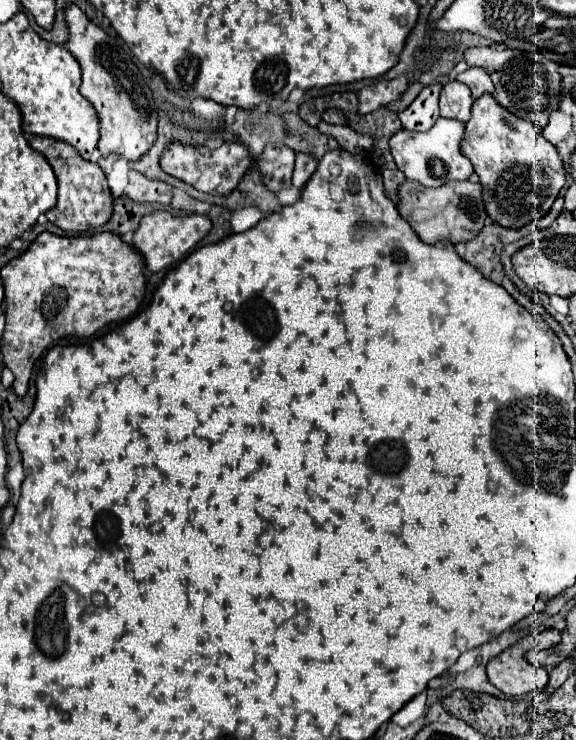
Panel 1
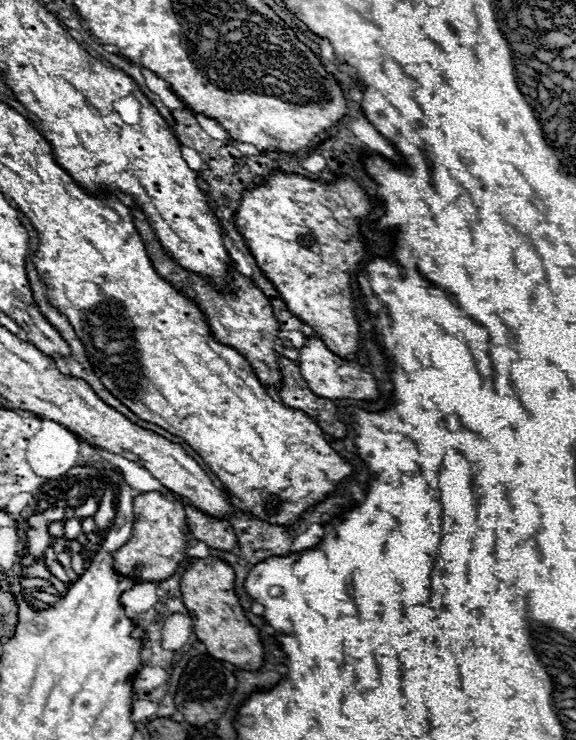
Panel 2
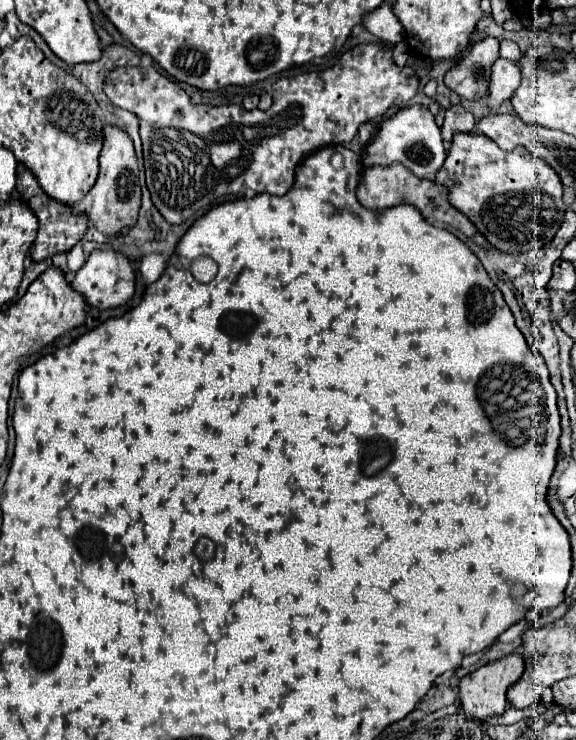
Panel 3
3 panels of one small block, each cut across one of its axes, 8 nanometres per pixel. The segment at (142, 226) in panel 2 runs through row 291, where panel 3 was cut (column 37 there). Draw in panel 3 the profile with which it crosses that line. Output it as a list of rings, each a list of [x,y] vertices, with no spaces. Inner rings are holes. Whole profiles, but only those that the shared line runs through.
[[[18,164],[18,182],[16,182],[16,190],[20,194],[20,198],[34,210],[34,214],[38,216],[40,228],[38,228],[38,236],[30,248],[30,256],[32,260],[44,260],[56,252],[68,252],[72,250],[86,234],[88,228],[88,216],[86,214],[72,214],[68,204],[62,204],[50,196],[44,196],[42,186],[38,184],[36,176],[24,168],[24,164]]]

